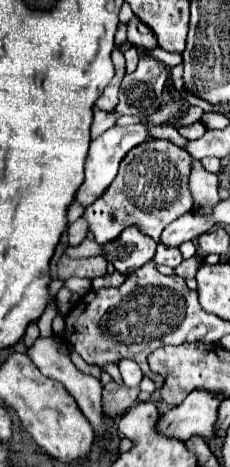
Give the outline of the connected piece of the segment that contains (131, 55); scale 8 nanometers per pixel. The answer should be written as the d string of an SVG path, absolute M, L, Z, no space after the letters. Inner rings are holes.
M130 45L128 49L126 49L126 53L124 53L125 61L126 61L126 73L130 74L132 71L135 71L138 65L138 59L140 59L140 55L138 55L138 49L134 47L134 45Z

